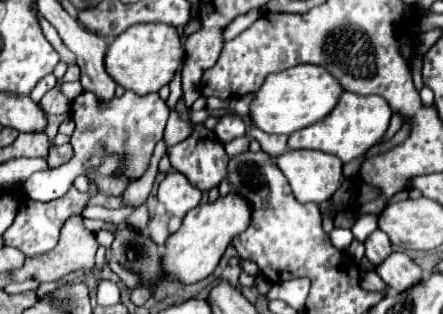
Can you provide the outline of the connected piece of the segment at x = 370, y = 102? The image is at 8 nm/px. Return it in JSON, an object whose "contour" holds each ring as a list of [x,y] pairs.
{"contour":[[[343,92],[337,106],[333,108],[333,112],[329,112],[329,116],[325,116],[325,120],[311,124],[301,132],[293,132],[289,136],[287,146],[295,150],[301,148],[321,150],[327,154],[335,154],[341,162],[351,162],[353,158],[361,156],[365,150],[369,150],[383,138],[389,120],[391,120],[391,108],[389,104],[385,104],[381,96],[357,96],[351,92]]]}

